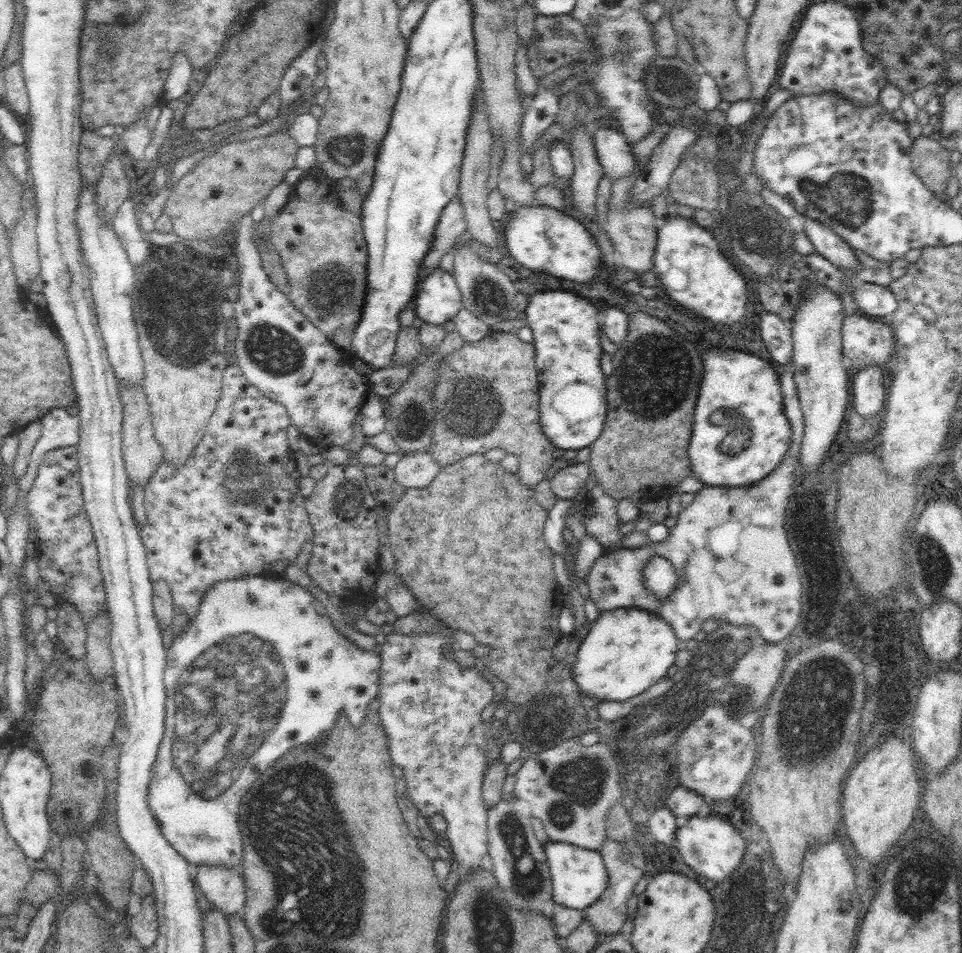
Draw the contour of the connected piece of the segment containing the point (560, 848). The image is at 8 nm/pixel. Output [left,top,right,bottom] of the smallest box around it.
[544,840,608,909]

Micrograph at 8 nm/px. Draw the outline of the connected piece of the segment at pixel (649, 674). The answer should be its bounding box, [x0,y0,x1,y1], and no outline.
[573,608,678,700]

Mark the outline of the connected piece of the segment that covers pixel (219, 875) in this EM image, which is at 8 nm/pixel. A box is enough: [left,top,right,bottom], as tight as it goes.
[195,866,246,917]

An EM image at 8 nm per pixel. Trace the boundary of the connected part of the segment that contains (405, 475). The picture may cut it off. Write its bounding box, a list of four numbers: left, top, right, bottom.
[393,451,441,488]

